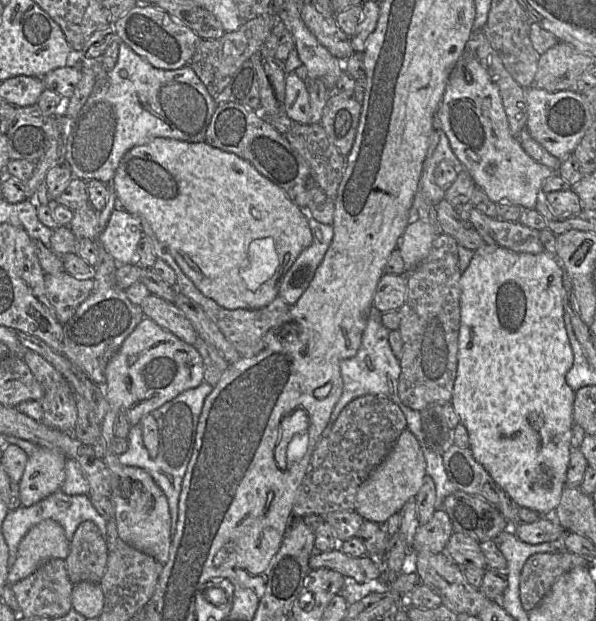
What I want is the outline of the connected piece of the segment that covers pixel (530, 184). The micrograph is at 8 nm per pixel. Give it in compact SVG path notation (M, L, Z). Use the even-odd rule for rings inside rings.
M464 57L458 61L452 72L450 73L448 83L441 100L441 103L436 111L435 116L441 123L442 131L447 135L450 146L455 153L455 155L459 158L462 162L464 168L468 171L468 173L472 176L473 180L475 181L476 185L479 186L483 191L488 195L488 197L495 203L505 202L511 203L515 205L519 205L524 209L535 209L537 200L539 196L542 194L542 187L544 182L552 177L554 174L558 174L554 172L549 167L535 161L532 159L526 151L523 149L520 140L518 137L515 137L511 134L508 118L506 112L504 110L504 106L502 103L502 98L500 95L500 91L498 86L492 81L490 74L488 73L487 69L482 65L482 63L476 57Z

